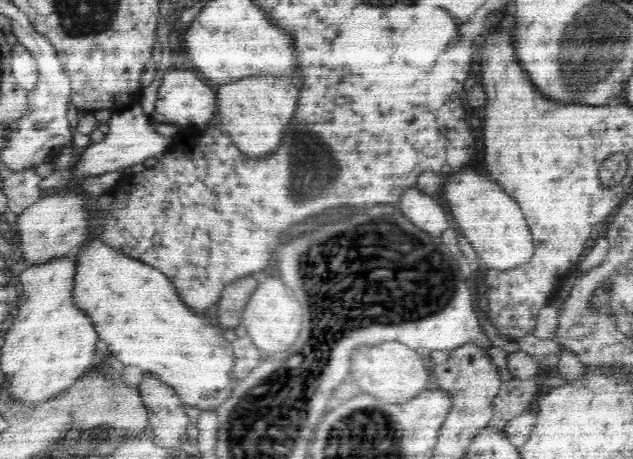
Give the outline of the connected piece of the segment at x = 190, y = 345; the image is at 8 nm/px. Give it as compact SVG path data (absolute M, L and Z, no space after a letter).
M86 241L78 256L73 286L73 303L89 315L99 340L105 341L113 357L126 365L137 365L143 372L154 374L162 383L169 385L184 405L201 410L216 411L229 397L232 397L237 380L232 375L235 356L230 343L217 327L203 319L203 313L189 309L177 297L169 279L123 252L113 249L102 241Z

